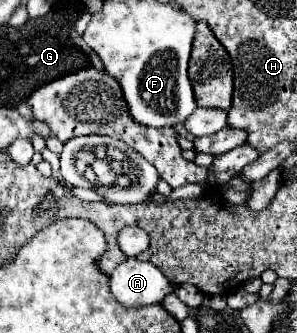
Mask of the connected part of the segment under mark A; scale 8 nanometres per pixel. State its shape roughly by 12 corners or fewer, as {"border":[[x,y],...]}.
{"border":[[128,258],[110,276],[120,306],[160,304],[172,284],[150,262]]}

